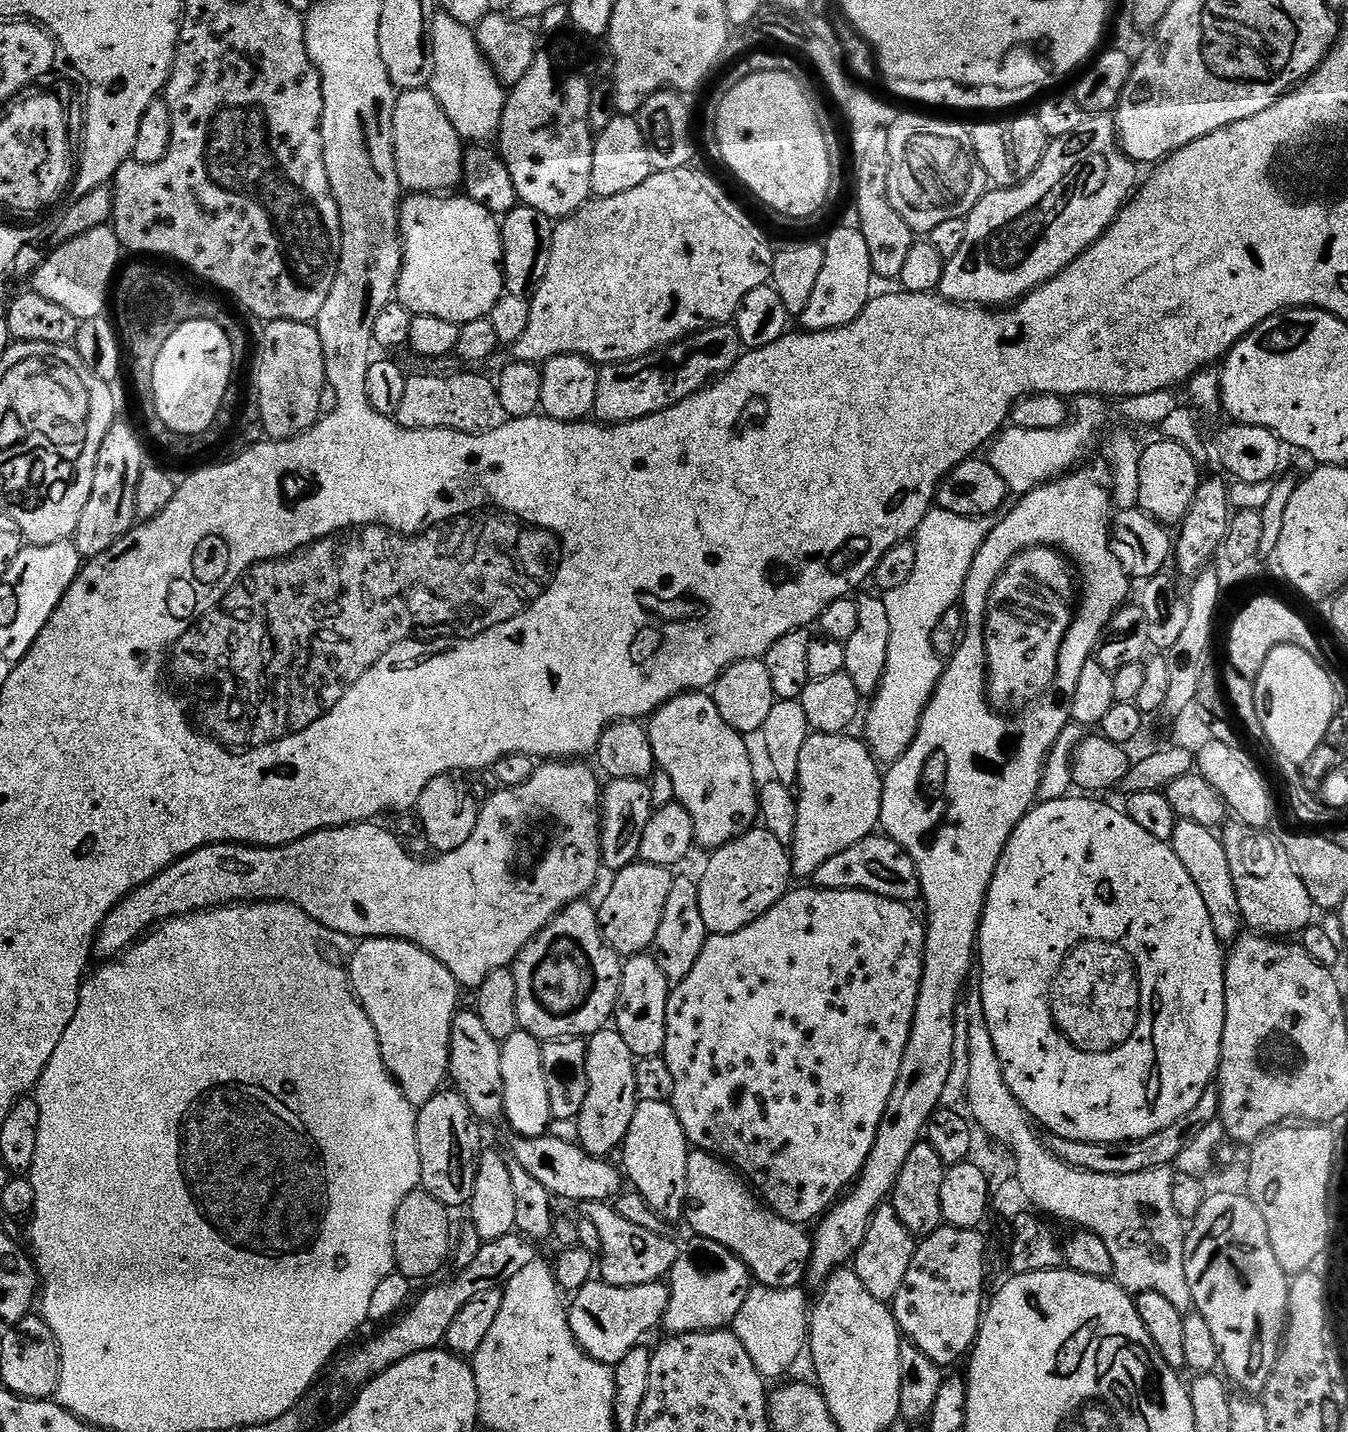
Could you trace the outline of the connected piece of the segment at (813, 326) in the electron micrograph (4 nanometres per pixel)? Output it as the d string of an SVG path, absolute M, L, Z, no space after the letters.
M851 227L836 228L829 234L828 240L823 241L822 270L810 294L810 303L798 318L799 327L805 332L825 332L846 327L854 322L854 318L858 318L858 314L862 314L874 295L870 249L867 248L866 238L862 238L859 227Z

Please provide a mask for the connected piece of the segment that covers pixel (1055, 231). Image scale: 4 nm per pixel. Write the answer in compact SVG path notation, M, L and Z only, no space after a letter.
M1085 115L1078 130L1057 136L1049 143L1038 170L1034 170L1026 182L1013 188L985 191L978 206L974 206L966 218L966 238L958 254L945 263L939 295L953 304L983 306L989 310L1015 304L1066 270L1066 266L1070 266L1097 238L1104 235L1133 195L1138 184L1136 172L1137 165L1120 148L1115 115Z

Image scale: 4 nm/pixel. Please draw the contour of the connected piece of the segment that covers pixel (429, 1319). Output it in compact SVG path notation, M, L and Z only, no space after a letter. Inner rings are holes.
M518 1231L506 1234L506 1238L481 1243L474 1262L470 1262L470 1266L459 1269L453 1280L448 1280L445 1284L433 1283L428 1286L433 1286L433 1288L426 1289L420 1297L417 1295L407 1305L403 1315L393 1319L385 1327L389 1327L385 1332L370 1337L365 1344L358 1345L353 1352L345 1351L335 1361L334 1367L331 1369L332 1377L328 1380L329 1402L336 1404L347 1392L355 1393L378 1374L385 1372L391 1364L402 1362L402 1358L410 1358L410 1354L418 1354L431 1348L441 1347L446 1338L446 1330L450 1330L450 1322L454 1322L458 1310L462 1310L462 1306L466 1306L466 1302L470 1302L470 1298L474 1298L474 1294L478 1294L482 1290L500 1288L508 1284L510 1278L514 1278L514 1274L522 1274L522 1270L526 1270L526 1266L530 1266L530 1262L534 1262L538 1258L536 1248L537 1245L533 1241Z

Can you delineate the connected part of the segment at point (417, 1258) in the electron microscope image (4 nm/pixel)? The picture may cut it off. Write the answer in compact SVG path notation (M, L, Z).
M423 1190L411 1192L410 1195L408 1195L402 1202L402 1206L398 1206L398 1214L394 1218L394 1230L392 1231L392 1245L394 1246L394 1254L396 1255L396 1271L402 1273L410 1282L417 1282L416 1280L428 1279L428 1281L431 1281L433 1278L436 1278L431 1278L431 1276L436 1276L439 1274L440 1267L442 1267L444 1264L444 1259L446 1259L447 1256L449 1259L450 1253L454 1248L454 1228L452 1232L452 1220L448 1216L451 1216L449 1208L447 1208L447 1206L442 1202L438 1202L438 1198L434 1198L430 1193Z

